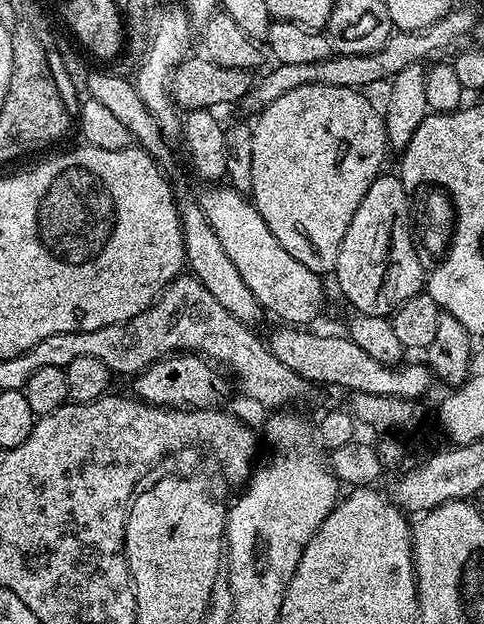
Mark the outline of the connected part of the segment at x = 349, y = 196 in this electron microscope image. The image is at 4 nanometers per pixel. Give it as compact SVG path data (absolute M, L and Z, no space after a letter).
M310 83L294 87L289 89L289 93L281 93L281 97L277 97L277 101L273 101L268 107L258 112L256 119L259 120L254 120L251 128L253 133L253 185L249 192L250 198L253 200L255 208L261 213L261 217L265 217L265 225L269 225L273 237L277 237L277 241L281 241L281 245L285 245L285 250L293 253L293 257L297 257L297 261L301 261L301 265L313 269L313 273L320 277L326 276L326 271L327 274L334 272L337 265L337 253L341 253L341 241L345 241L349 221L353 221L353 213L357 213L357 205L361 205L365 193L369 193L369 185L373 185L373 181L384 170L383 158L386 157L387 151L389 152L387 130L383 124L380 108L378 106L375 108L363 95L366 94L362 90L353 87L334 87L324 83Z

